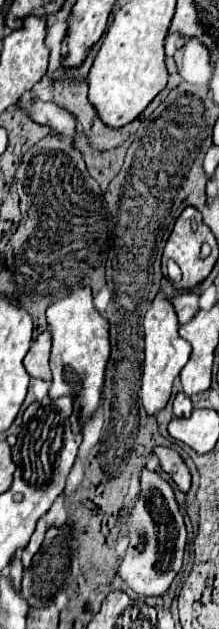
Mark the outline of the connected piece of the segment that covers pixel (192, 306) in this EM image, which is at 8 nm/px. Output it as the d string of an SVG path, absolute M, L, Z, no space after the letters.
M194 288L194 290L186 292L186 294L180 294L176 298L172 298L180 324L186 324L186 322L190 322L190 318L194 318L194 314L198 312L198 300L200 300L198 288Z

